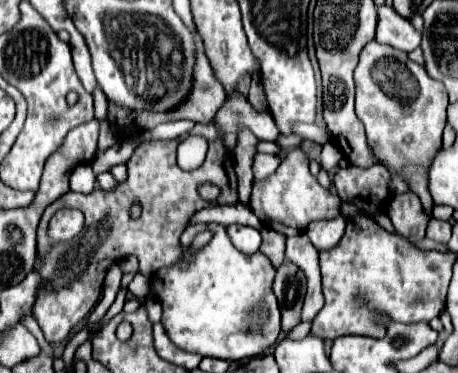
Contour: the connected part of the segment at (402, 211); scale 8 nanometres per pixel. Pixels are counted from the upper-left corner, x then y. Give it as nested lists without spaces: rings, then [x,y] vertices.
[[[405,192],[395,196],[393,206],[387,208],[387,216],[401,236],[409,240],[421,240],[425,236],[429,214],[423,210],[417,194]]]

